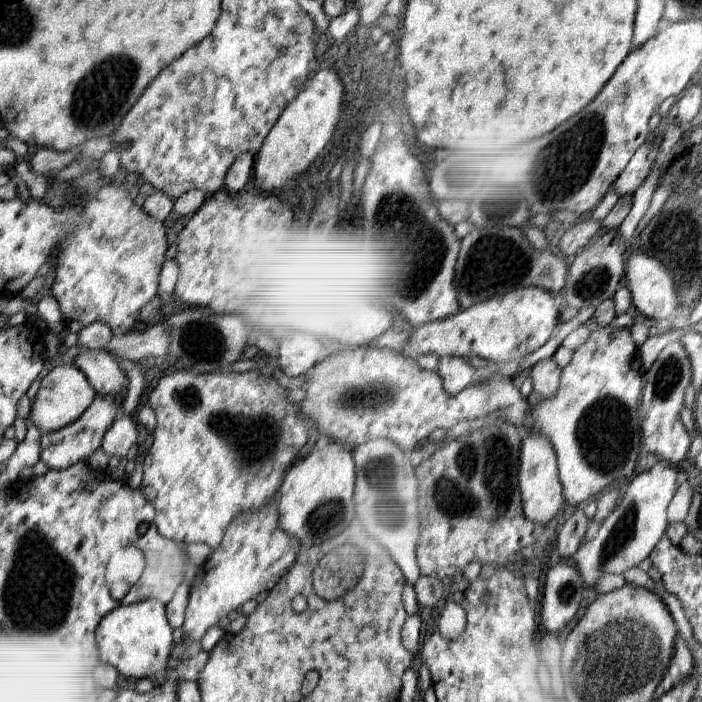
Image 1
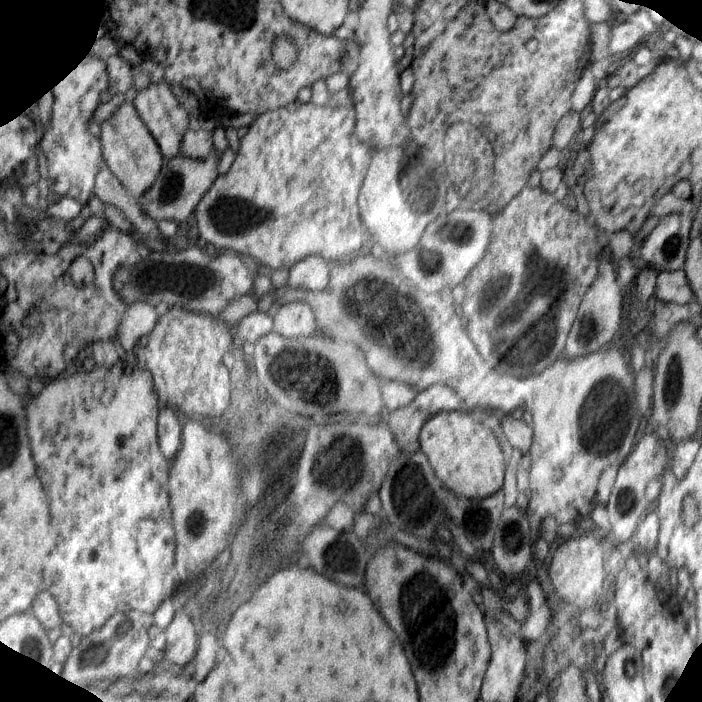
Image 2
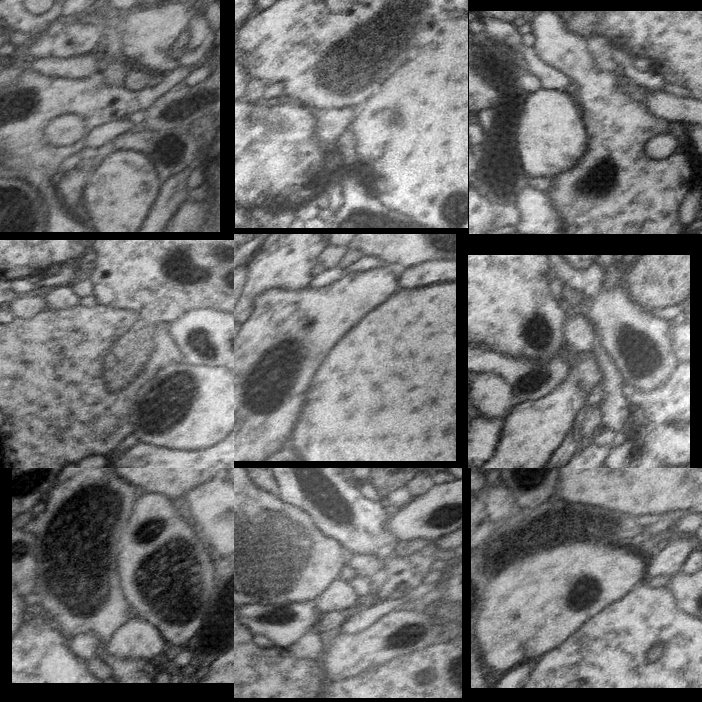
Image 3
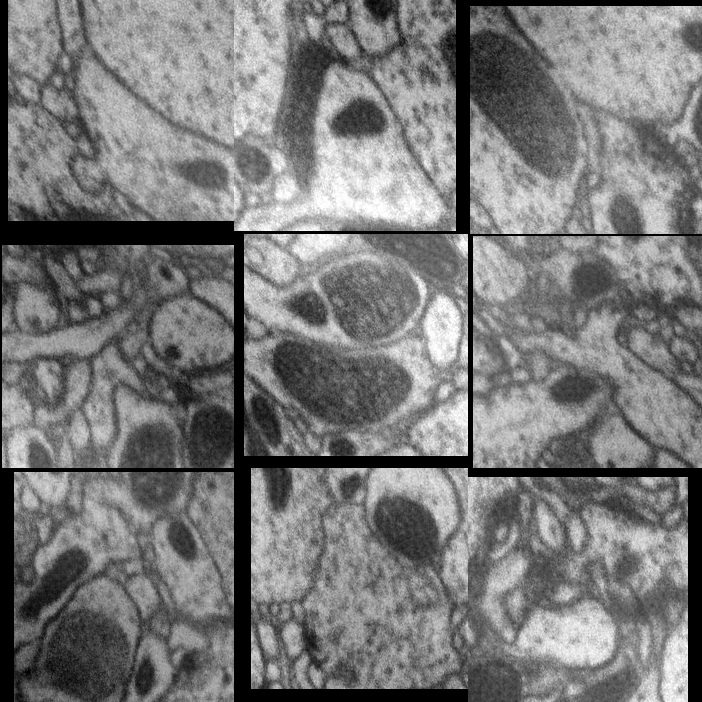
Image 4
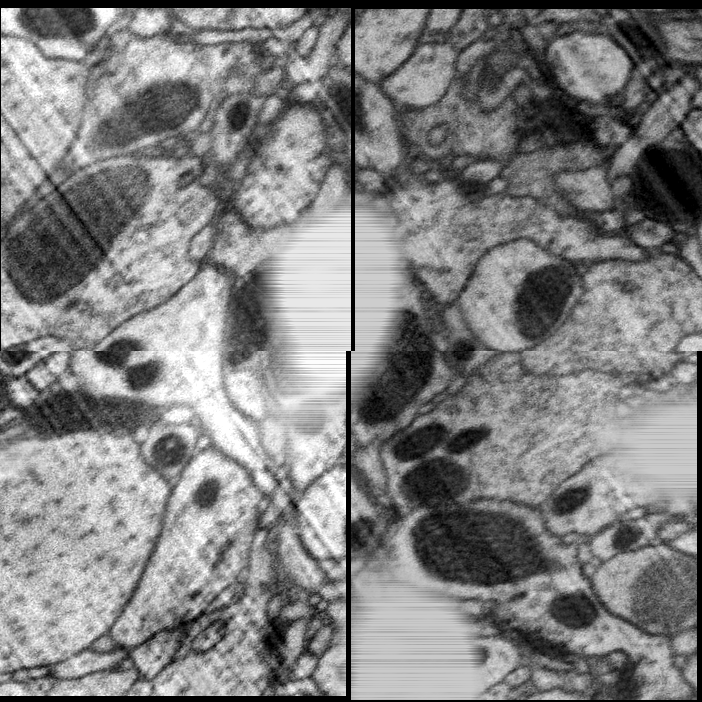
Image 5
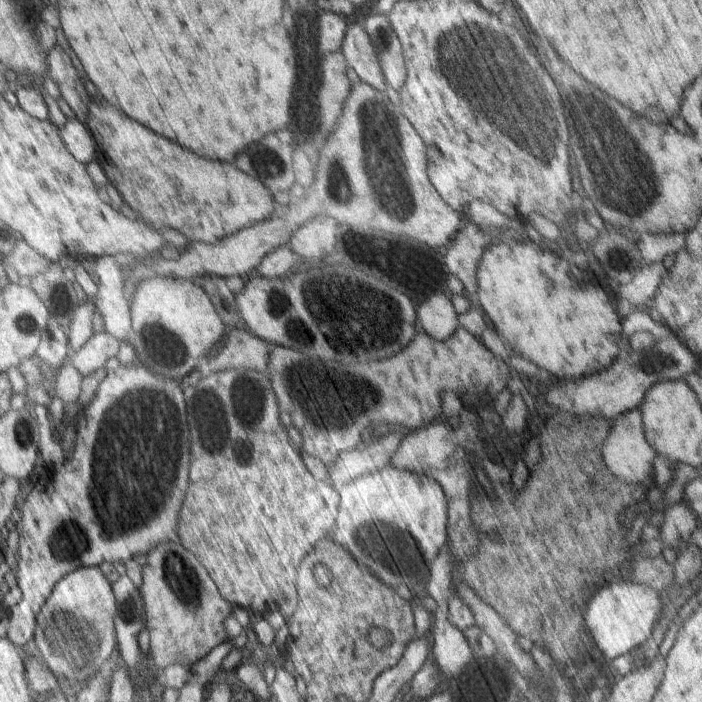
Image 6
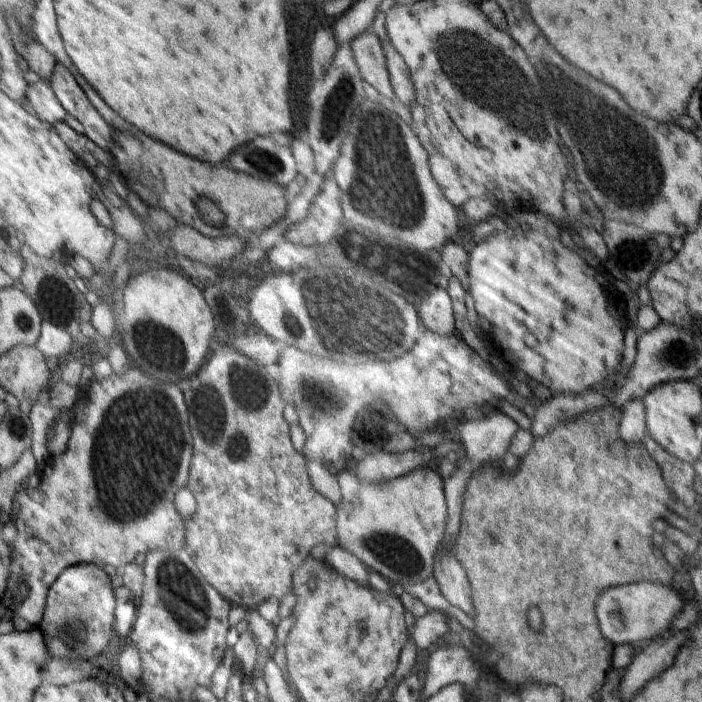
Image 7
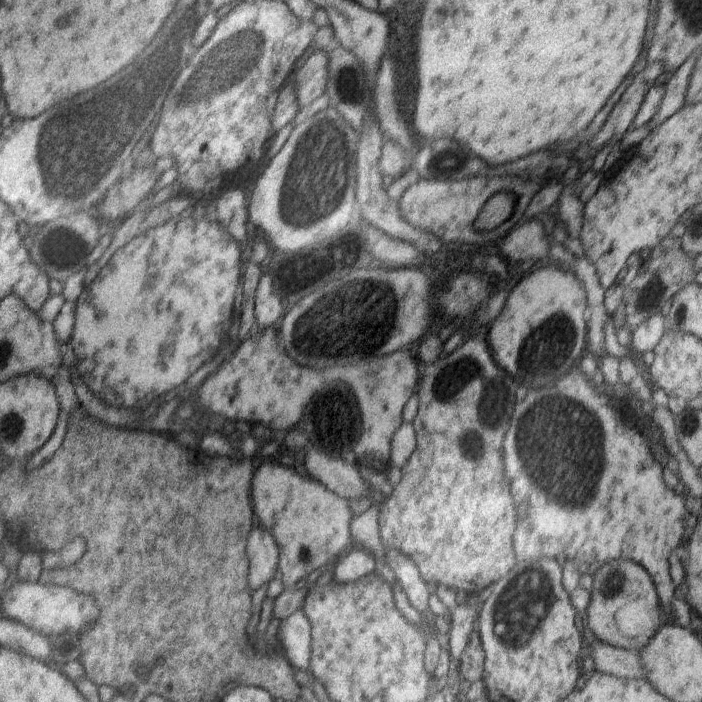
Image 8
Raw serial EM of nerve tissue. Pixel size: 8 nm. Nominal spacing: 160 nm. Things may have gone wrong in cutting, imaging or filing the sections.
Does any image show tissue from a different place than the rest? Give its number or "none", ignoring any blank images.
none

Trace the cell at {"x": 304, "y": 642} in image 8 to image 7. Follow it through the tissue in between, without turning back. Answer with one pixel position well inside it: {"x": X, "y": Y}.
{"x": 427, "y": 629}

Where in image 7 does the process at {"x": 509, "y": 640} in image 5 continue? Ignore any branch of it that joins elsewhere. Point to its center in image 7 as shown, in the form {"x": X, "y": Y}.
{"x": 14, "y": 435}

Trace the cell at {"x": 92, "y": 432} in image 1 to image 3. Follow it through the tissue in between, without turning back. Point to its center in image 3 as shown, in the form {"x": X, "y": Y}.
{"x": 479, "y": 441}

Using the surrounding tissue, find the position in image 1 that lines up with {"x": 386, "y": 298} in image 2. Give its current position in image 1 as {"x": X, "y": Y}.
{"x": 351, "y": 415}

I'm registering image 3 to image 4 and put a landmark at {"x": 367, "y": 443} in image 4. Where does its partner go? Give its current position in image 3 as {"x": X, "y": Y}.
{"x": 25, "y": 576}

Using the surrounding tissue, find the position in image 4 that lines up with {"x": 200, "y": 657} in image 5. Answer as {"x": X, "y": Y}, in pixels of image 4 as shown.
{"x": 64, "y": 157}

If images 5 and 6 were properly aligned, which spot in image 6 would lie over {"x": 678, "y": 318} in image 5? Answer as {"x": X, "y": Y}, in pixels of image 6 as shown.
{"x": 355, "y": 677}

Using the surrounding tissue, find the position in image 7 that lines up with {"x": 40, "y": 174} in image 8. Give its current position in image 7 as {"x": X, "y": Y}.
{"x": 661, "y": 174}

